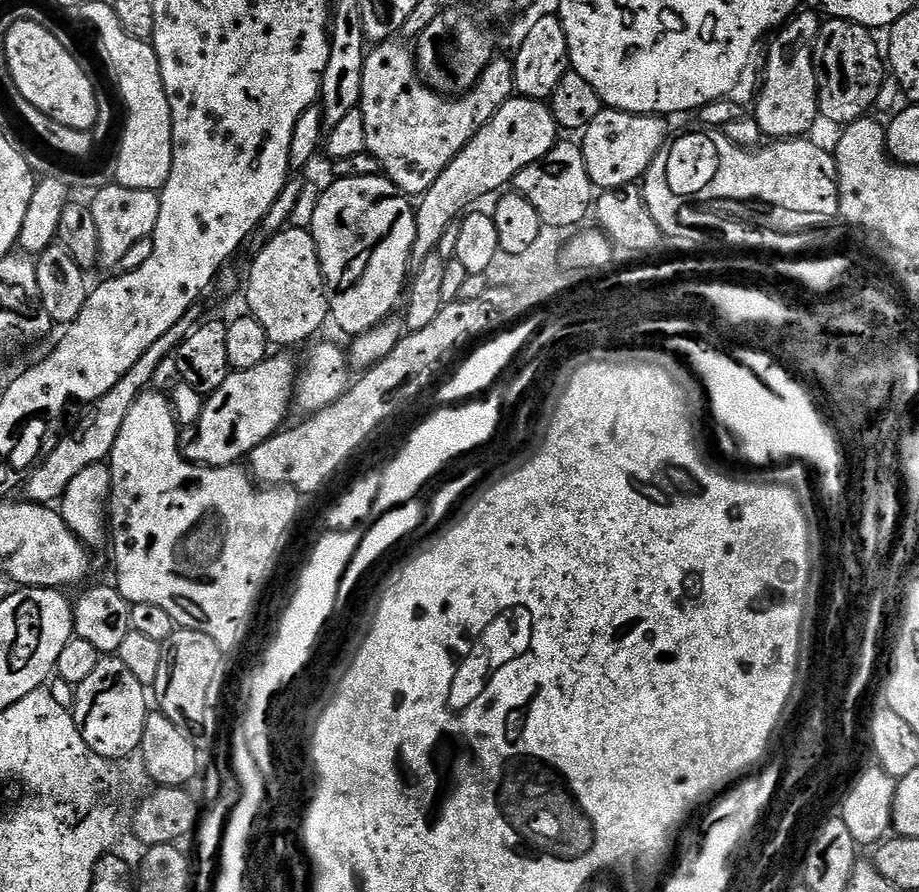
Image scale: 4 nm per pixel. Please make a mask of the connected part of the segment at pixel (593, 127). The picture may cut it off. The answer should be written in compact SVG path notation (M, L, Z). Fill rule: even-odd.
M601 107L598 118L594 118L582 132L586 174L590 174L593 189L624 188L643 178L658 150L669 139L668 124L662 116Z

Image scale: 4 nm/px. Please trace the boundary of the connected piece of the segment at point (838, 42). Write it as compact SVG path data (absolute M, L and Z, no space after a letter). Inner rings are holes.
M828 18L821 23L819 38L815 44L815 72L817 81L817 100L819 102L818 114L824 118L829 118L834 122L838 122L842 125L852 123L855 120L863 119L869 112L867 112L879 98L882 88L884 86L884 78L888 76L888 68L884 59L884 54L880 45L874 40L875 36L869 29L862 27L861 24L852 23L849 20Z

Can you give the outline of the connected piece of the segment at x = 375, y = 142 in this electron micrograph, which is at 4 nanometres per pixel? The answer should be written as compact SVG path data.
M396 38L381 40L369 51L362 70L362 94L360 95L359 110L362 118L366 118L366 151L380 163L380 172L388 177L388 181L395 188L399 188L401 193L409 198L419 198L423 196L426 190L430 190L430 186L434 186L434 182L438 182L438 174L442 174L442 170L446 170L446 166L450 166L450 162L454 162L454 158L468 145L470 138L474 138L474 134L478 134L478 130L482 130L482 126L486 126L486 122L490 122L490 118L494 118L494 114L498 114L498 110L507 100L513 99L515 92L516 70L511 59L493 59L492 63L486 66L484 73L480 75L480 81L469 92L453 98L436 92L435 89L429 87L428 84L421 80L419 72L416 71L416 57L413 49L407 43L401 42Z

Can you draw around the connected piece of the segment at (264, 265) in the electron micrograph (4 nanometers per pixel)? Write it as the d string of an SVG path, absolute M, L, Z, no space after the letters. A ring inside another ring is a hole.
M291 226L284 229L283 232L277 232L267 237L268 245L257 254L252 260L252 269L248 272L248 280L246 276L246 288L248 284L248 308L247 311L258 322L262 322L262 330L266 330L269 341L273 345L276 344L300 344L303 340L311 341L316 331L323 326L324 320L329 319L330 313L328 310L328 290L324 287L324 275L320 269L320 259L318 258L318 250L316 249L316 243L312 237L311 231L307 228L293 228Z

